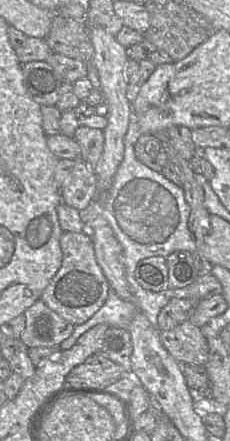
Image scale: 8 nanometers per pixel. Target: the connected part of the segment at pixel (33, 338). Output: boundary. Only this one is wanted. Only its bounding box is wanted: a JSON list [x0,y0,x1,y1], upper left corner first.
[20,299,75,348]

